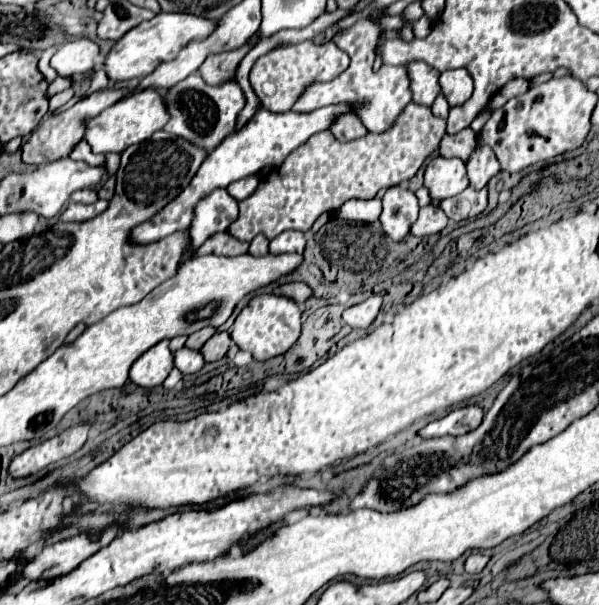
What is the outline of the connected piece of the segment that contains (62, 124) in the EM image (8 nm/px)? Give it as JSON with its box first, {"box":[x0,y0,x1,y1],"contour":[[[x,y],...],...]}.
{"box":[22,90,124,164],"contour":[[[100,90],[100,92],[94,92],[94,94],[88,94],[84,96],[82,100],[78,100],[72,108],[60,112],[60,114],[54,114],[54,116],[48,116],[46,120],[42,120],[36,130],[30,134],[30,138],[22,144],[22,162],[24,164],[44,164],[44,162],[54,162],[58,158],[64,158],[64,156],[70,156],[72,148],[82,140],[82,120],[84,118],[90,118],[94,114],[100,114],[104,108],[108,108],[110,104],[118,102],[120,98],[124,96],[122,90]]]}

